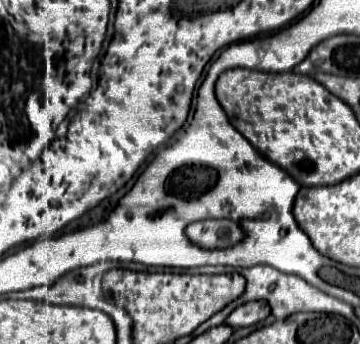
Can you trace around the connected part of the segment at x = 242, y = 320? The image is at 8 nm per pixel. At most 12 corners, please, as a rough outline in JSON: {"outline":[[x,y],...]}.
{"outline":[[263,300],[237,306],[225,324],[253,326],[271,314]]}

